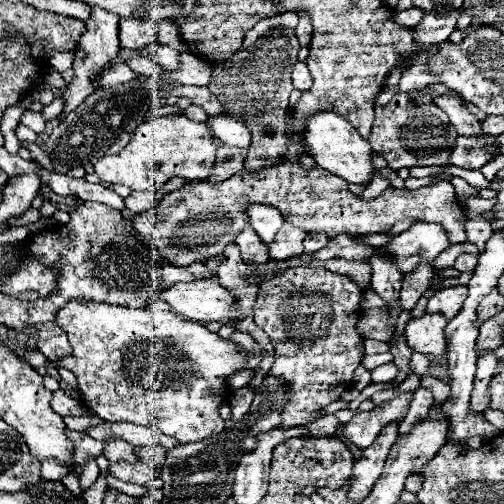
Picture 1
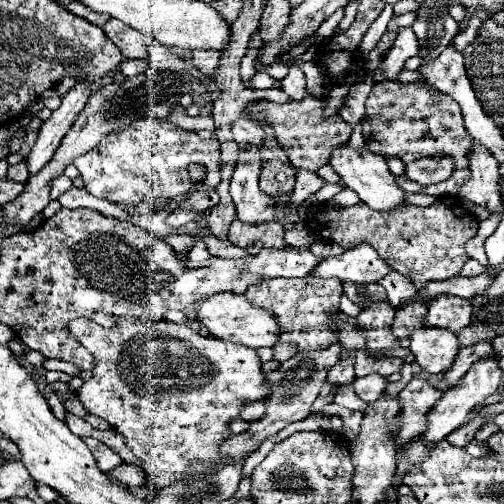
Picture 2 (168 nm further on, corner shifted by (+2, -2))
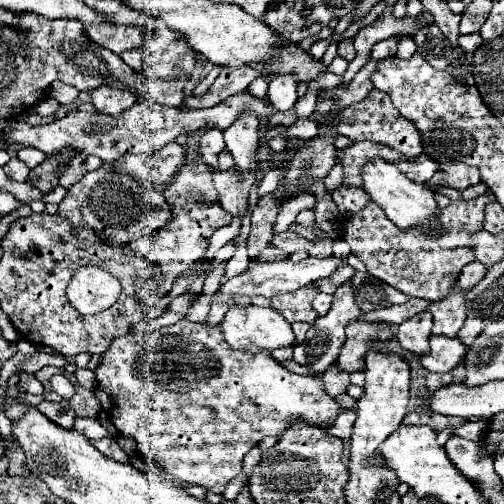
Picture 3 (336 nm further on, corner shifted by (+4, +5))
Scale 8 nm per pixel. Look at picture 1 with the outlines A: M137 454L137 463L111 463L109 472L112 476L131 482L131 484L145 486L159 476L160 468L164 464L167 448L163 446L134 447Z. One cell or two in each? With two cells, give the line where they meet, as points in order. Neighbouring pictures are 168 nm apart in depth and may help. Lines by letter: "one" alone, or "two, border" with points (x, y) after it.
A: one

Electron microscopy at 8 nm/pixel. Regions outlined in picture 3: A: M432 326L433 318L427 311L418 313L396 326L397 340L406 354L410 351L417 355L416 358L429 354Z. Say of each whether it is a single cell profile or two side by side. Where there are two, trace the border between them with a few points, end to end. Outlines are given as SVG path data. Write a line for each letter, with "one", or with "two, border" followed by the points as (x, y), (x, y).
A: one

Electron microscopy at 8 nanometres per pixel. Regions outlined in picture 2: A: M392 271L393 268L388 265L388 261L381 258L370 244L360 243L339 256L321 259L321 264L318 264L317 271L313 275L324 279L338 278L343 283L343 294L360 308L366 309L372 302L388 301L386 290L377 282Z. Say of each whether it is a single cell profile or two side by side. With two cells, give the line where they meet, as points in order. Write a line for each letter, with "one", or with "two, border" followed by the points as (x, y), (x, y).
A: two, border (342, 282), (349, 280), (356, 283), (376, 283)

